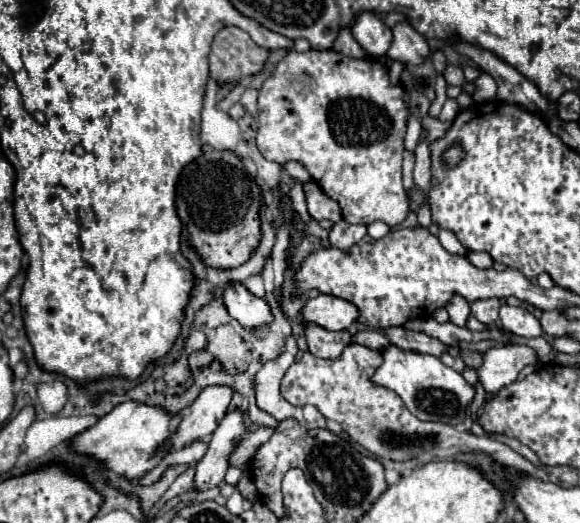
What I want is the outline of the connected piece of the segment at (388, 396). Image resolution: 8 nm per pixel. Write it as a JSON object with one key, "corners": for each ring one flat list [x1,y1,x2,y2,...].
{"corners":[[349,343,337,359,319,359,305,351,285,373,281,381,281,393,297,407,307,403,315,405,327,419,337,421,351,439,383,459,411,461,419,459,421,453,431,449,449,449,461,443,465,445,465,433,447,423,421,421,413,417,397,393,381,385,373,385,371,377,381,367,381,357,381,351,359,343]]}

